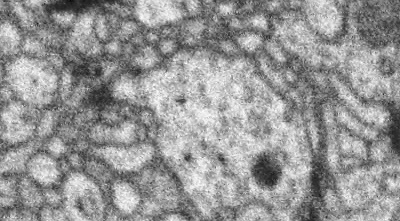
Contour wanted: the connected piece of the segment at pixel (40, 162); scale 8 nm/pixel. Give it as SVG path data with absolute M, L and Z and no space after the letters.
M45 152L32 153L25 171L27 177L41 189L59 188L63 181L60 161Z

